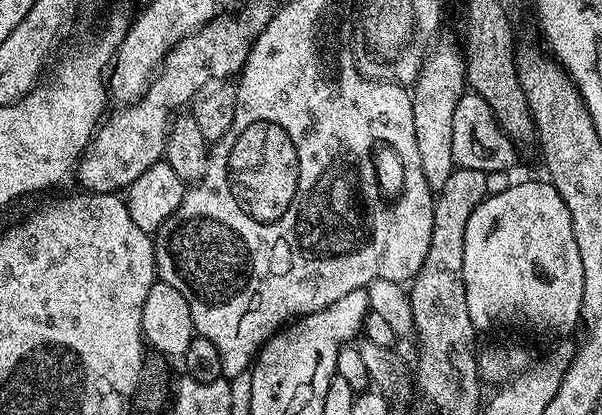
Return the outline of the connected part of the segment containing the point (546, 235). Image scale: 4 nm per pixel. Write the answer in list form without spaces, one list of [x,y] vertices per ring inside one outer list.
[[[548,181],[542,183],[517,183],[503,190],[503,193],[495,193],[494,195],[486,194],[484,201],[475,209],[475,213],[471,213],[471,221],[467,221],[467,237],[463,237],[463,285],[467,289],[467,313],[471,313],[475,317],[481,315],[485,319],[510,319],[513,323],[526,323],[529,327],[549,327],[549,331],[553,335],[561,335],[557,337],[565,337],[573,326],[581,323],[581,306],[583,305],[583,261],[579,261],[579,248],[575,245],[575,233],[571,229],[571,213],[567,213],[567,205],[563,203],[563,197],[559,197],[559,193],[554,189],[553,184]]]

